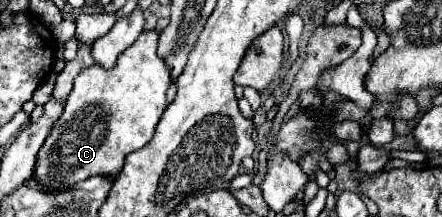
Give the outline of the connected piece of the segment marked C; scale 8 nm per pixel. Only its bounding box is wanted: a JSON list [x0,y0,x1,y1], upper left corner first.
[35,31,171,193]

